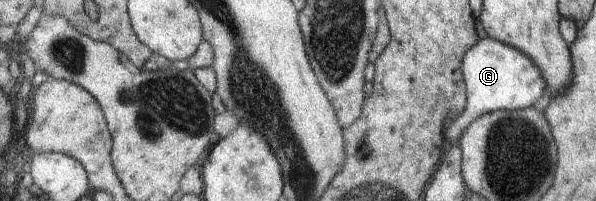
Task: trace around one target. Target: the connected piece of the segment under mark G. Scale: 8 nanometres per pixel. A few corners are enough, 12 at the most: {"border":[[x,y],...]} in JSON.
{"border":[[490,37],[464,54],[460,139],[487,113],[539,106],[546,81],[524,53]]}

